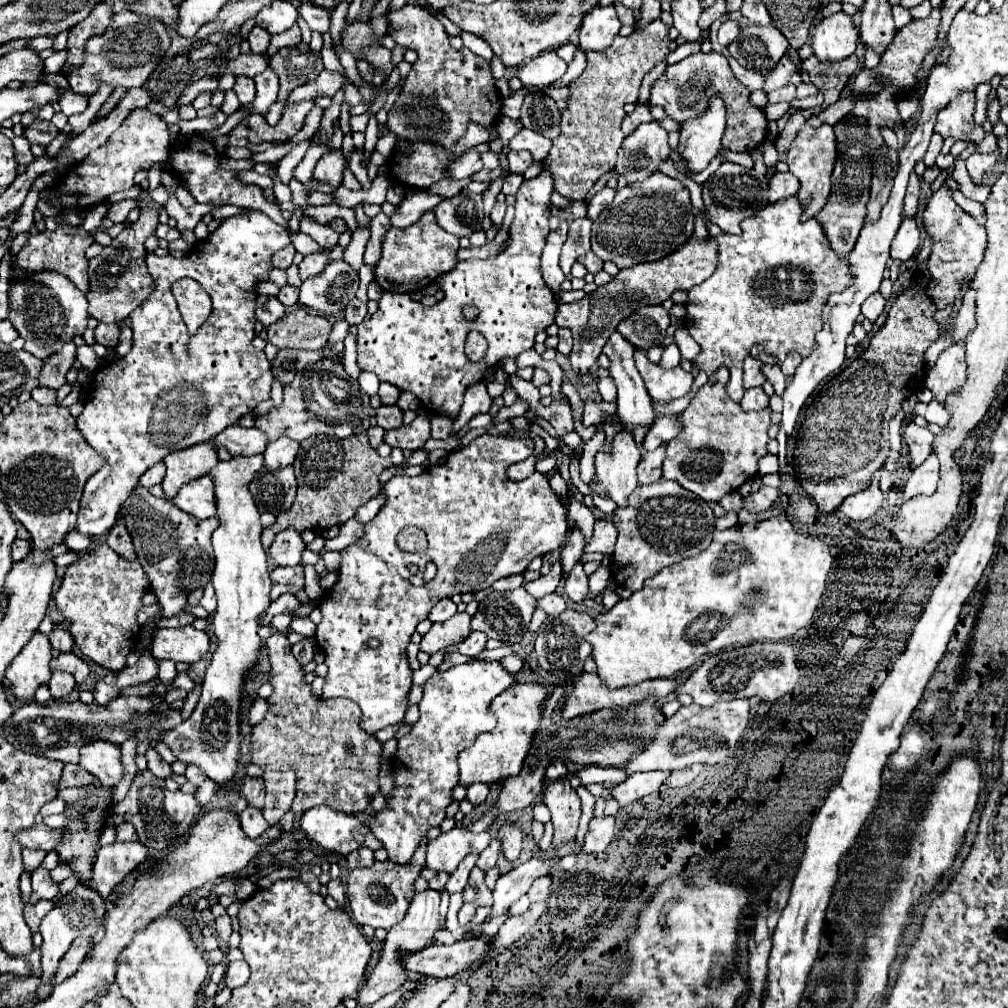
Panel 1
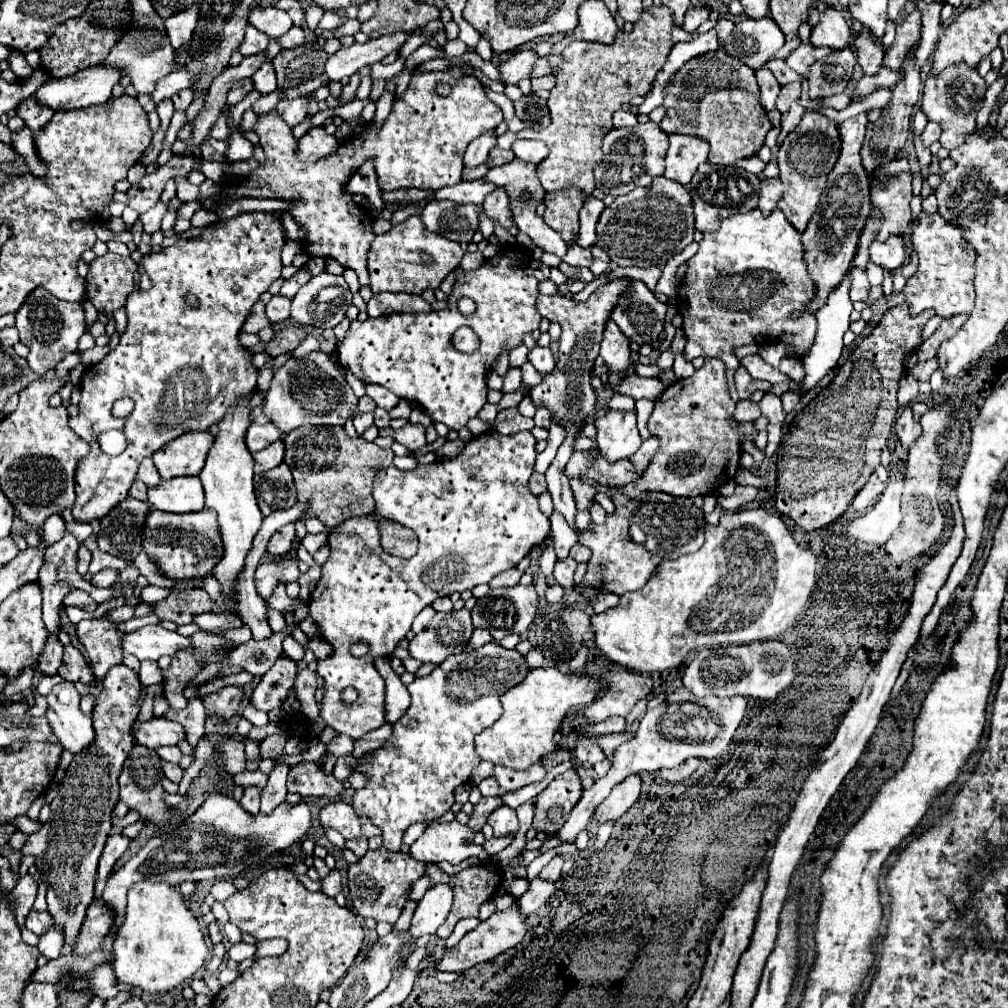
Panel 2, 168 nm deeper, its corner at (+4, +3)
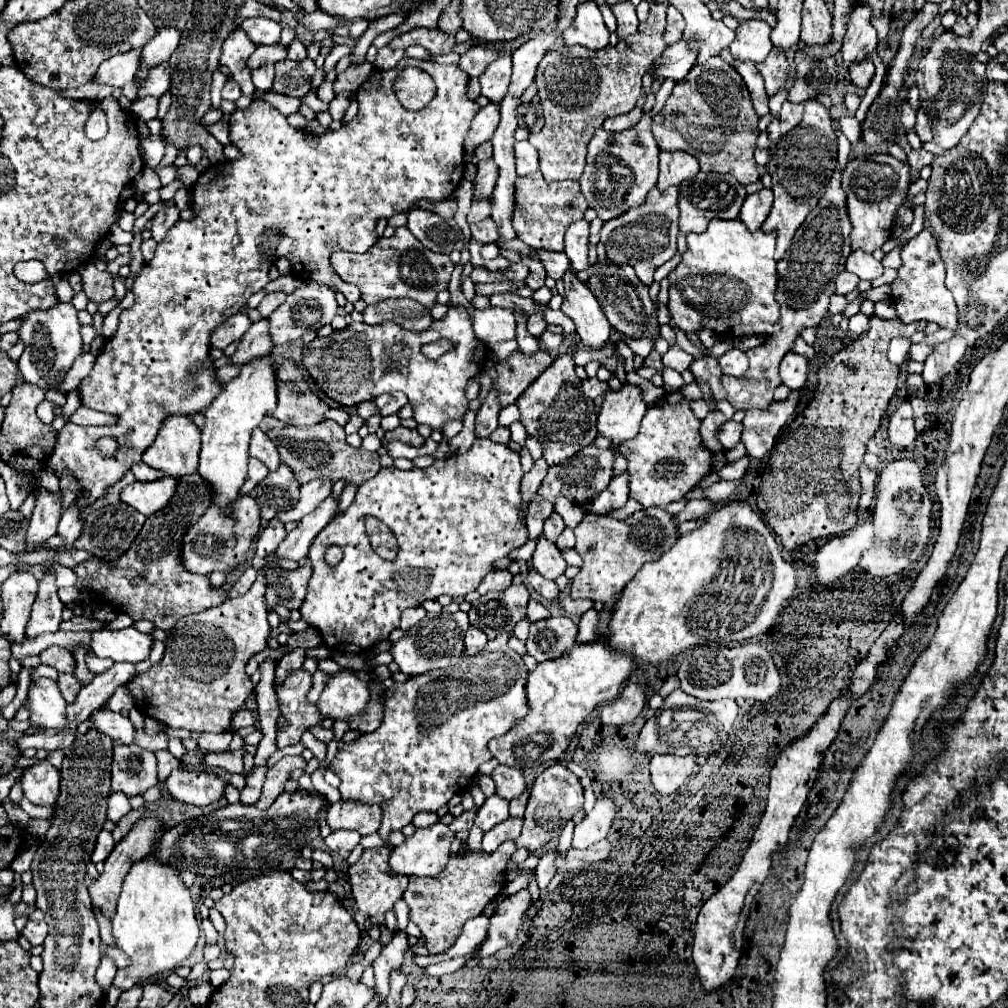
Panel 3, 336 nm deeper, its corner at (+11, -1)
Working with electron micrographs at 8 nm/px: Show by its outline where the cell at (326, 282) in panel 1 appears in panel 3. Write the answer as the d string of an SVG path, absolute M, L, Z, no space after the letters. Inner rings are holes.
M306 281L302 287L298 287L294 293L290 293L280 309L276 309L268 319L270 319L270 335L274 345L282 345L286 341L300 339L308 331L318 331L322 325L330 325L330 321L336 317L338 311L338 301L336 293L322 283L316 281Z

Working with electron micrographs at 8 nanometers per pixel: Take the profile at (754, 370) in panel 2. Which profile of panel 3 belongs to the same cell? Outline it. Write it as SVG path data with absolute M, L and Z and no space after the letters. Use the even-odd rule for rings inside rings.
M732 349L728 353L724 353L720 359L720 367L724 371L724 375L732 375L732 377L744 377L748 371L748 357L744 351L740 349Z

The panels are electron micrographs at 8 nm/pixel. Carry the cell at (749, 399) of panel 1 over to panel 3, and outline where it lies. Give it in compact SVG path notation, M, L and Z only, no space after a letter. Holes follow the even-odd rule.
M726 421L720 429L718 429L718 439L722 443L724 449L732 449L738 441L740 441L740 435L742 435L742 423L738 421Z

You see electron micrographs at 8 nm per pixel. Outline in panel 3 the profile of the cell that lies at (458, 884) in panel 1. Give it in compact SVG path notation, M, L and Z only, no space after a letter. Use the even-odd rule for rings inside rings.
M396 931L390 939L390 943L382 949L382 953L374 961L374 977L376 977L376 993L380 1003L388 997L390 989L390 973L392 971L402 971L404 957L408 953L408 933L406 931Z

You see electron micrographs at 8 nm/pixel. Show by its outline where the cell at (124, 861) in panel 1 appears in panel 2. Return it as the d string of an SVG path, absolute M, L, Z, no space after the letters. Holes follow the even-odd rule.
M109 835L107 839L107 845L103 849L103 855L99 859L99 877L101 879L107 879L115 861L123 855L123 851L129 847L129 839L125 835Z

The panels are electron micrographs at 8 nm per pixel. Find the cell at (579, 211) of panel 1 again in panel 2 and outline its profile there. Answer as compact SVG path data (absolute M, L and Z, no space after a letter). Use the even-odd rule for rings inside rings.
M565 187L563 191L545 193L545 213L543 221L563 235L567 247L573 245L573 239L579 229L579 209L587 201L577 187Z

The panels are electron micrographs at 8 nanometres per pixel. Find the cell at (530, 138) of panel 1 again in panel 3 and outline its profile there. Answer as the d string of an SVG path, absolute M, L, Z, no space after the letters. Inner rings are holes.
M528 141L516 143L516 171L520 177L538 169L538 151Z

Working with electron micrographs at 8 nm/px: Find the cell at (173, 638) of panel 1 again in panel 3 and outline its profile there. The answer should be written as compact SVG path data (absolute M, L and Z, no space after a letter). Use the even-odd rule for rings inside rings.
M134 627L120 631L100 629L92 633L92 651L98 657L110 657L116 663L138 663L146 661L154 645L154 637L140 633Z

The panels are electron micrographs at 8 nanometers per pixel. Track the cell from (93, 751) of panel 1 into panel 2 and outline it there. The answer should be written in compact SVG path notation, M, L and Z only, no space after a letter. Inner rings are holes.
M65 681L55 685L47 695L47 721L53 729L59 743L71 753L79 753L83 747L89 747L95 739L91 715L85 715L79 709L81 695L73 683Z

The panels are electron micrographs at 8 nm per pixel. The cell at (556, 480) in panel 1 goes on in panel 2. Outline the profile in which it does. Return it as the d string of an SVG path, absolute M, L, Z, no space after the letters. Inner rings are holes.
M553 511L551 517L551 539L555 541L557 559L569 557L571 547L577 543L577 531L569 527L569 523L563 519L563 515L559 515L559 511Z

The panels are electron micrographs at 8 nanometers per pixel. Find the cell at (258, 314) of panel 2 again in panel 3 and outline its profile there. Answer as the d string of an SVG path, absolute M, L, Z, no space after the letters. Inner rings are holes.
M244 311L232 315L232 319L228 319L228 323L222 323L222 325L212 333L212 347L226 349L232 341L242 339L242 335L248 331L250 325L252 325L252 321L250 321L250 317L248 317Z

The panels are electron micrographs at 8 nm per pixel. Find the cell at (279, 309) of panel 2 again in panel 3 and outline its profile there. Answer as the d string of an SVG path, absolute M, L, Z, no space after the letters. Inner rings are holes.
M262 317L260 321L252 323L248 329L248 335L244 335L238 351L232 355L232 363L246 363L254 357L268 355L272 351L274 343L270 339L270 321Z

